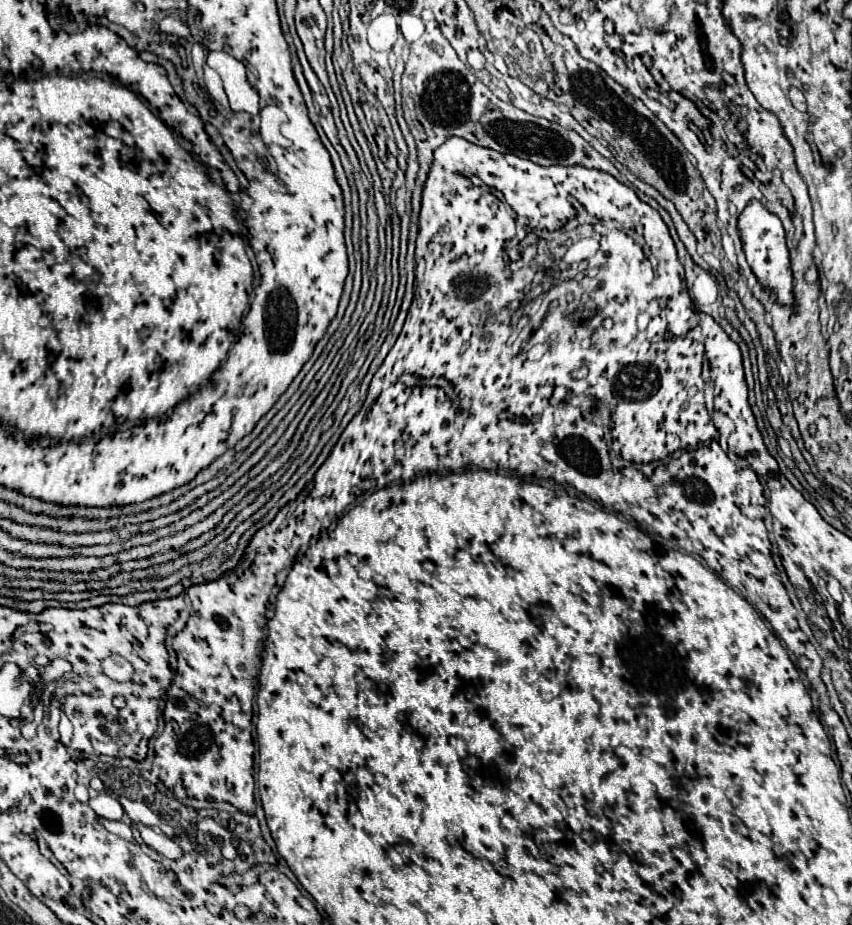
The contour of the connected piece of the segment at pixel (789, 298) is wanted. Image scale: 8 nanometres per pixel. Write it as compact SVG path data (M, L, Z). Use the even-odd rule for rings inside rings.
M751 200L749 206L743 210L743 214L739 216L739 228L741 228L741 238L745 244L747 262L751 270L755 272L755 276L759 278L759 282L765 288L769 288L781 304L793 304L793 294L791 294L793 278L789 270L789 252L787 252L781 220L775 214L767 212L757 200Z

